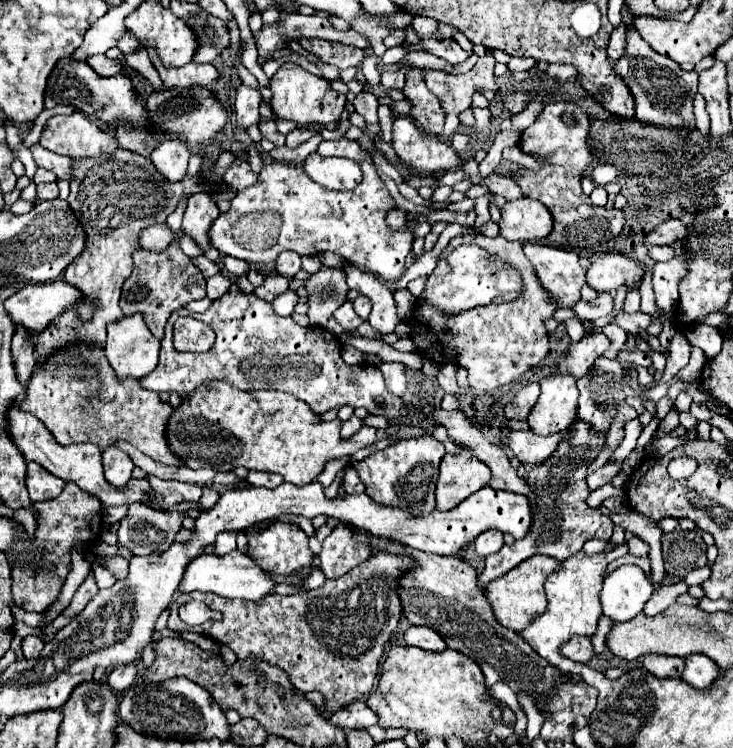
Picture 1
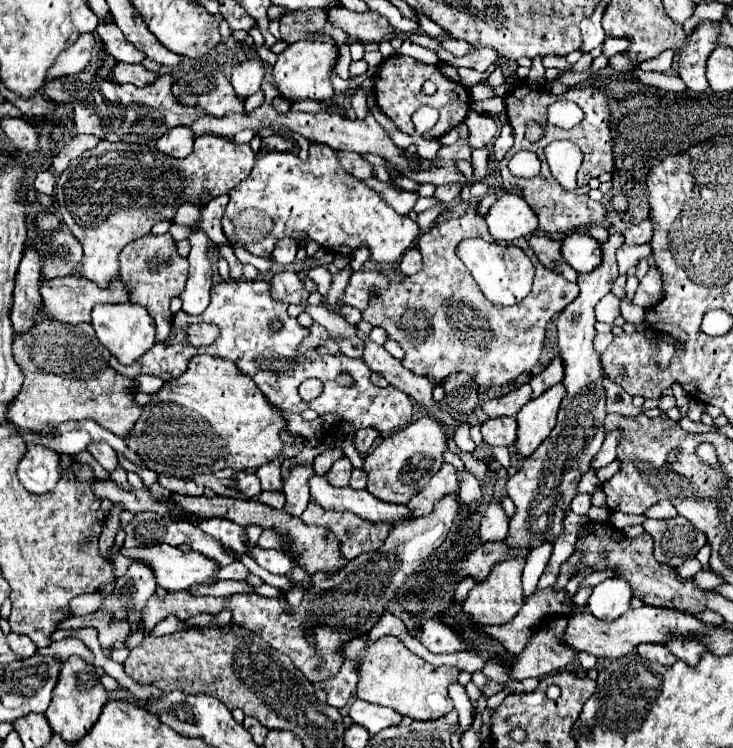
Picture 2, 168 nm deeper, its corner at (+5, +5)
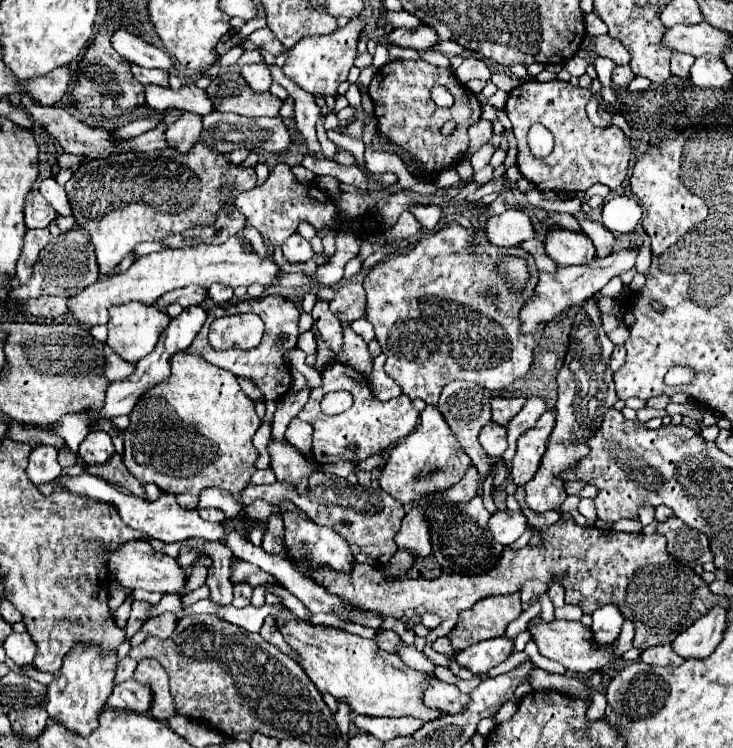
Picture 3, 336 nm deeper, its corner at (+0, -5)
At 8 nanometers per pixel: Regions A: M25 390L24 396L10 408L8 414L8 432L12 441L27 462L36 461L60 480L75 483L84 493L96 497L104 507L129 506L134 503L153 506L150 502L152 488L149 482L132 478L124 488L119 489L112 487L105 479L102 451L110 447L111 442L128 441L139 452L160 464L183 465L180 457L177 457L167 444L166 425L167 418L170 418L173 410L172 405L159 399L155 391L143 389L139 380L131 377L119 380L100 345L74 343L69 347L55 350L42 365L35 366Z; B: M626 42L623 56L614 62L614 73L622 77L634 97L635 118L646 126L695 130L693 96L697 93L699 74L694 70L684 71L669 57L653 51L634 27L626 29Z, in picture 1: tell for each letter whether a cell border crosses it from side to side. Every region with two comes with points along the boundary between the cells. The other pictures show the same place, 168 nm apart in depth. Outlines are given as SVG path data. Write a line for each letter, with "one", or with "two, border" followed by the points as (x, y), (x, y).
A: two, border (17, 403), (20, 409), (30, 412), (56, 442), (63, 445), (93, 442), (101, 451)
B: one

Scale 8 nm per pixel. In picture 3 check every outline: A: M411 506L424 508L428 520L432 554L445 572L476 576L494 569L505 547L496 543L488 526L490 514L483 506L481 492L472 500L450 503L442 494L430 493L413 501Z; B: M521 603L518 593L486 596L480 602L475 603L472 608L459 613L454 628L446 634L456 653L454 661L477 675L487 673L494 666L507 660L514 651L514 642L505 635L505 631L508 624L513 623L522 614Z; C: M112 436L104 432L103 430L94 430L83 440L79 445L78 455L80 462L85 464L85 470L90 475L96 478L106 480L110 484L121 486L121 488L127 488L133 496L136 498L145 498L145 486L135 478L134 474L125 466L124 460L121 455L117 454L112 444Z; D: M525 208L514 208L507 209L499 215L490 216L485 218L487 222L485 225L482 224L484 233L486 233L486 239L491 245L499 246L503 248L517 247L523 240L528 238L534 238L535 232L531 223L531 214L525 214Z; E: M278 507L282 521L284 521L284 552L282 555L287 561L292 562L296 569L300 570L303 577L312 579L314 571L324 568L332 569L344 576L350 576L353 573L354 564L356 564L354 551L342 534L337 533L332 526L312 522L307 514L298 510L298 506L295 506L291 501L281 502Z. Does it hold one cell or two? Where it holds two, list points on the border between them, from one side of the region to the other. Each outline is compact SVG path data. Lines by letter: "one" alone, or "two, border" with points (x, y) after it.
A: one
B: two, border (504, 635), (477, 641), (456, 653)
C: two, border (115, 452), (102, 463), (85, 465)
D: one
E: one

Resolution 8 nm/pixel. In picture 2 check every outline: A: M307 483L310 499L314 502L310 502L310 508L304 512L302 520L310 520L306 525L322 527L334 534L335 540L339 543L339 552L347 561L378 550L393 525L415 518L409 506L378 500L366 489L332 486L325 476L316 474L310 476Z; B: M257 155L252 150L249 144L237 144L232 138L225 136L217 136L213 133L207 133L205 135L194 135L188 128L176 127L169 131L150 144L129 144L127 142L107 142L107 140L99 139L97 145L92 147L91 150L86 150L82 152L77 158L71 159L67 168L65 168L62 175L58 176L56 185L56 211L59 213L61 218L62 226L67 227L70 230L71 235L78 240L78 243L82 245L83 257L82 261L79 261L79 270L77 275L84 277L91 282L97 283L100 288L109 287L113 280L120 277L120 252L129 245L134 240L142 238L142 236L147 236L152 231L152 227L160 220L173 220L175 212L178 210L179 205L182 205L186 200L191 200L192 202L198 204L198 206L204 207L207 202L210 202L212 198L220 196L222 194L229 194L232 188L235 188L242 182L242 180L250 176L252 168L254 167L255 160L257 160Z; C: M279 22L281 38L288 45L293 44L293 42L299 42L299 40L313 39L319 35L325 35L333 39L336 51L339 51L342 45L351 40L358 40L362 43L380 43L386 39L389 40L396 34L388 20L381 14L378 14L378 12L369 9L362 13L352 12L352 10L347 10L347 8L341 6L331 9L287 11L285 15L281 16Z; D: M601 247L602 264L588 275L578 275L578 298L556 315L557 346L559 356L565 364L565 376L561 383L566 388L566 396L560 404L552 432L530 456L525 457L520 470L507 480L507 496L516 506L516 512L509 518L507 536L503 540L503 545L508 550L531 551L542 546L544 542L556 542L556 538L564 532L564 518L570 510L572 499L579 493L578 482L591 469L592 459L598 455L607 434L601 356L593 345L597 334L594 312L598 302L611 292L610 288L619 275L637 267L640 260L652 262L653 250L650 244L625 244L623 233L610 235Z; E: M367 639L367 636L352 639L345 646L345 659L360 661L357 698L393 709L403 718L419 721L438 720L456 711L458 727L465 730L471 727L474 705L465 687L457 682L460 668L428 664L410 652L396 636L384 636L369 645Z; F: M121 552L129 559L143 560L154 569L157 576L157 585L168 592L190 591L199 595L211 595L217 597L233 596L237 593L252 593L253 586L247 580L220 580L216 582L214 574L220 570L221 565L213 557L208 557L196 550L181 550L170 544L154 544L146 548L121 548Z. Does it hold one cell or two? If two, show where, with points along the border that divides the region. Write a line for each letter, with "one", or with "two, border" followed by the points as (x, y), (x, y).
A: two, border (314, 502), (330, 510), (347, 510), (362, 519), (371, 522), (386, 522), (392, 525)
B: two, border (195, 135), (191, 152), (181, 159), (163, 154), (154, 146), (154, 142)
C: two, border (327, 9), (326, 18), (328, 22), (339, 27), (352, 39)
D: two, border (624, 244), (615, 253), (615, 263), (620, 274)
E: two, border (456, 681), (447, 688), (453, 710)
F: two, border (217, 582), (207, 585), (195, 585), (189, 590)

